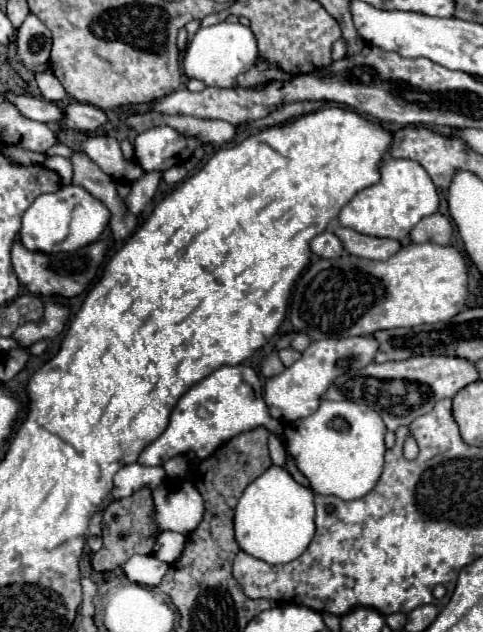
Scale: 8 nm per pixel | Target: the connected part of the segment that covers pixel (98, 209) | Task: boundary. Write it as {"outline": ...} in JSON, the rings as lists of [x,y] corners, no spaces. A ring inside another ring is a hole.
{"outline":[[[61,186],[53,194],[41,194],[25,212],[23,226],[19,232],[19,240],[27,250],[33,252],[45,252],[45,254],[57,254],[57,252],[73,252],[81,246],[87,246],[91,242],[97,242],[103,230],[109,224],[109,208],[93,198],[85,188],[81,186]]]}

